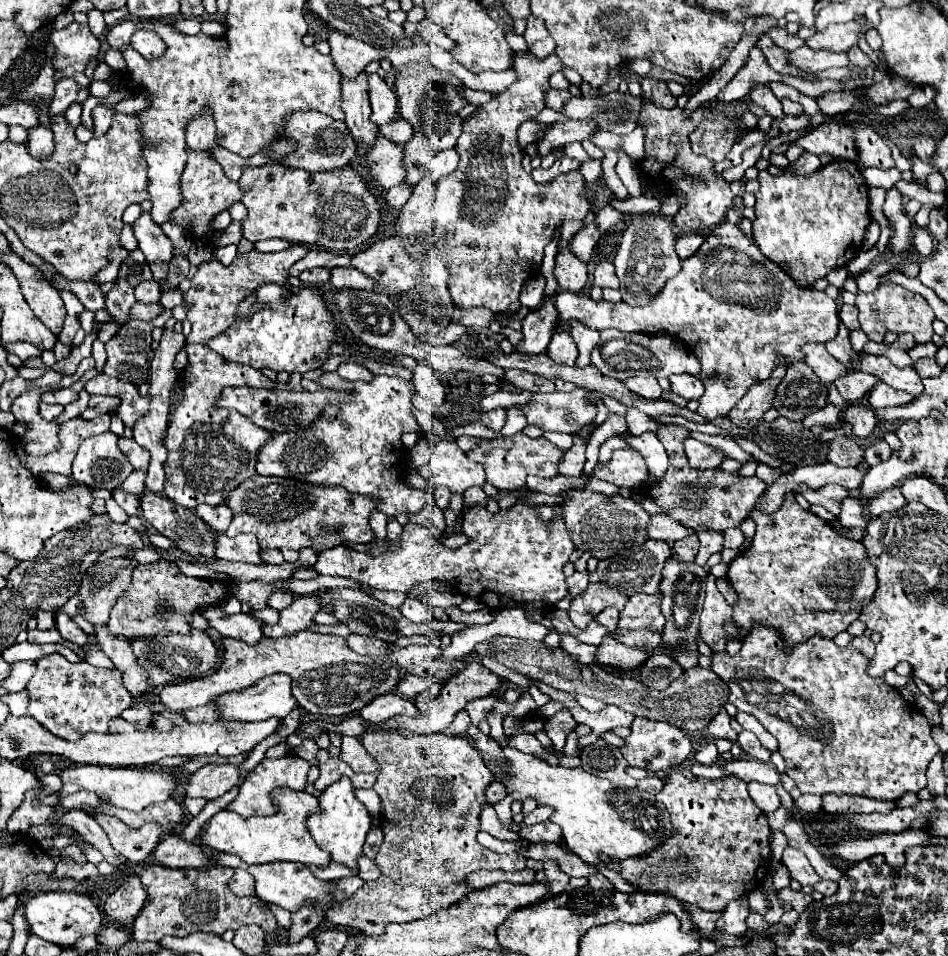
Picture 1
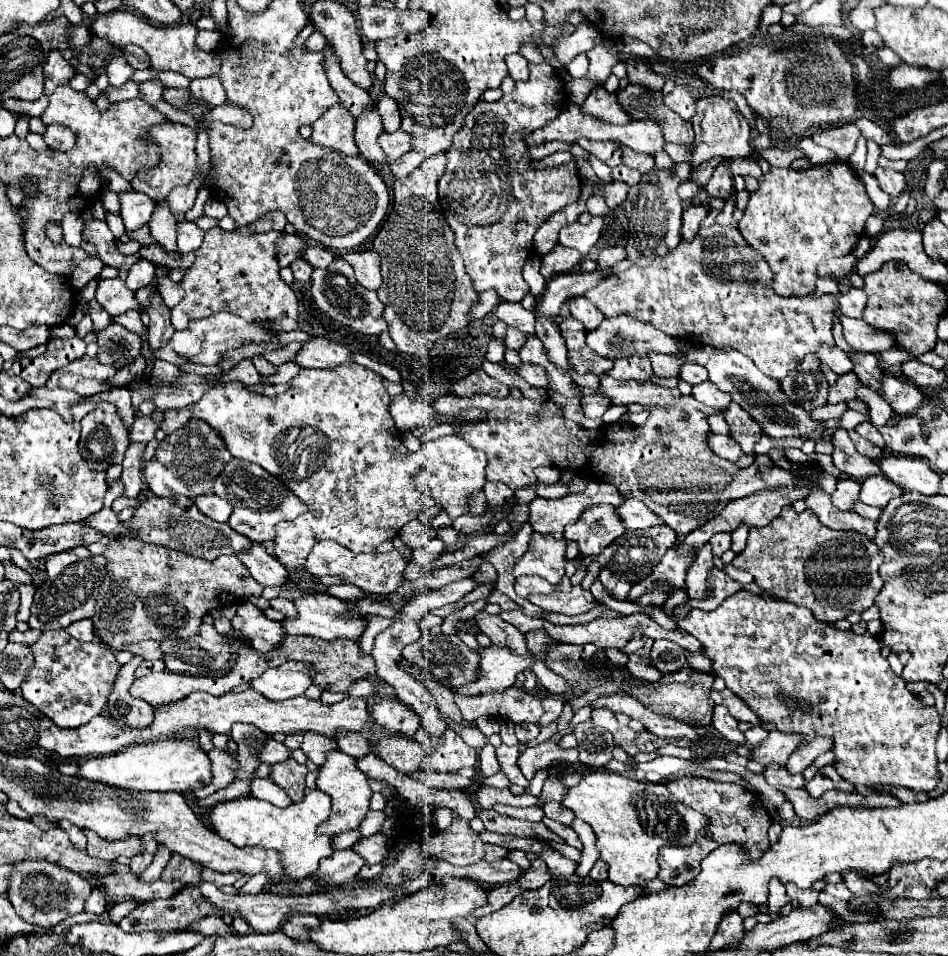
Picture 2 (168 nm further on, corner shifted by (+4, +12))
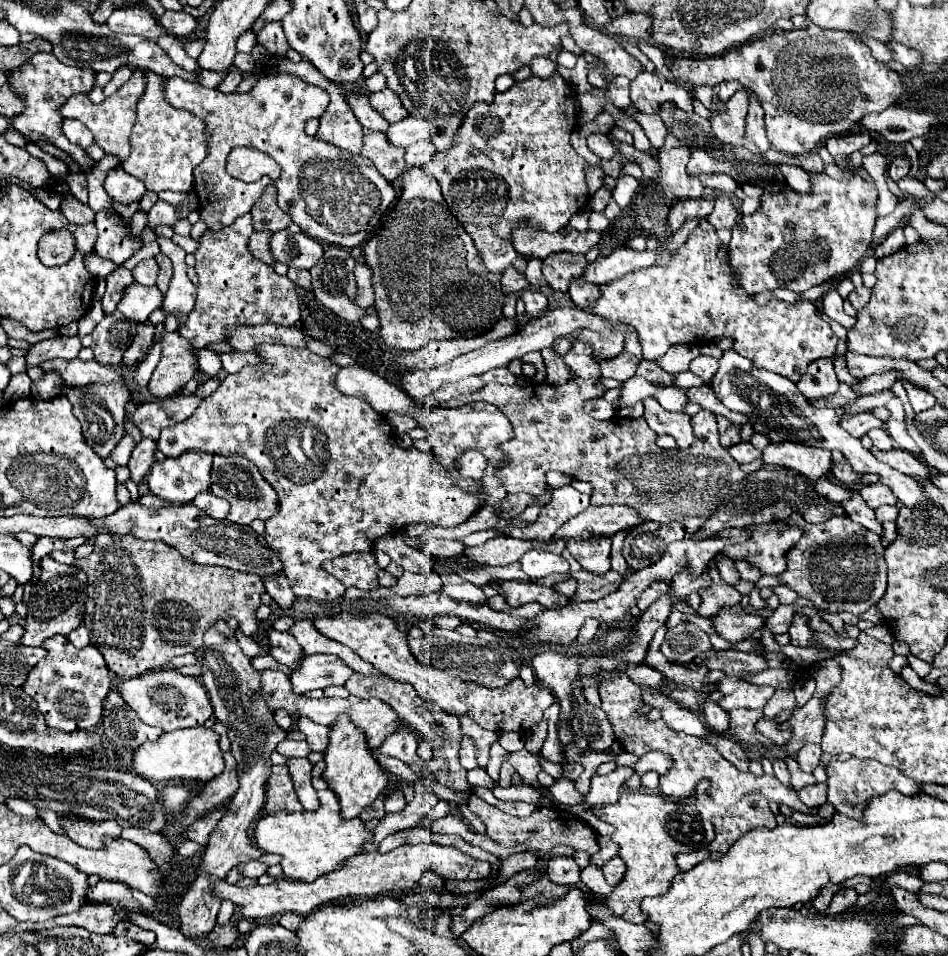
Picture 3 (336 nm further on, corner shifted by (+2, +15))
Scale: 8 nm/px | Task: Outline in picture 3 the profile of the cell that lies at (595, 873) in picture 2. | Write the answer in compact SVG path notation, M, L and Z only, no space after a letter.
M620 856L612 858L604 868L602 868L602 874L606 878L608 884L616 886L620 884L620 878L624 878L624 860L620 860Z

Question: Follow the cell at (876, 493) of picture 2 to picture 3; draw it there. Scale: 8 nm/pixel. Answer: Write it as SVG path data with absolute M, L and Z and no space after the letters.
M876 482L876 484L868 484L868 486L862 486L858 490L858 494L864 498L864 502L876 510L878 506L884 506L884 504L896 504L898 498L890 492L890 488L882 482Z

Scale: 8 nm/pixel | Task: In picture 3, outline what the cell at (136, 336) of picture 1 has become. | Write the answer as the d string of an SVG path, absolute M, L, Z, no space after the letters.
M114 310L112 314L106 314L92 332L94 360L104 366L120 364L122 354L128 350L134 336L136 336L136 322L128 320L118 310Z

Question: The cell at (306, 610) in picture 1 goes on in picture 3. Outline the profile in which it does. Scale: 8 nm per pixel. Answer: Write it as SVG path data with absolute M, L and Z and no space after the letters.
M342 612L334 618L316 618L314 626L318 628L320 634L324 634L330 640L342 642L348 646L352 652L356 652L362 660L374 664L380 672L386 676L398 680L398 682L408 682L414 686L414 690L430 702L436 702L444 712L452 716L470 716L474 722L478 722L482 728L494 730L494 732L520 732L526 734L532 726L536 726L542 720L544 710L556 700L552 692L534 682L532 686L526 686L522 678L516 678L508 682L504 688L484 688L474 682L464 682L460 678L452 678L444 674L442 670L436 670L434 666L426 666L414 658L414 654L408 648L406 634L400 632L394 624L392 618L386 618L382 614L350 614Z

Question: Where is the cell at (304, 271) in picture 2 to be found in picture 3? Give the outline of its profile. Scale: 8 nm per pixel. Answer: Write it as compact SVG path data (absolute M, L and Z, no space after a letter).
M290 268L290 270L288 270L288 278L290 278L296 286L300 286L300 288L304 288L304 290L312 290L312 284L310 284L310 272L308 272L308 270L296 270L296 268Z

